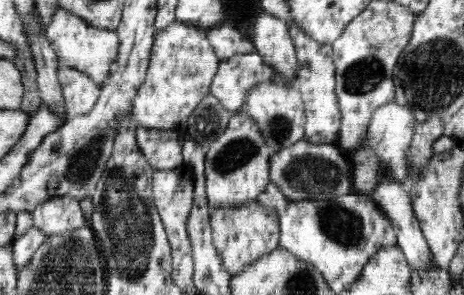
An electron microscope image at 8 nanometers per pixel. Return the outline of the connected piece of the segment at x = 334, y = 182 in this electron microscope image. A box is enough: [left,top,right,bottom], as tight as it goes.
[269,137,352,202]

